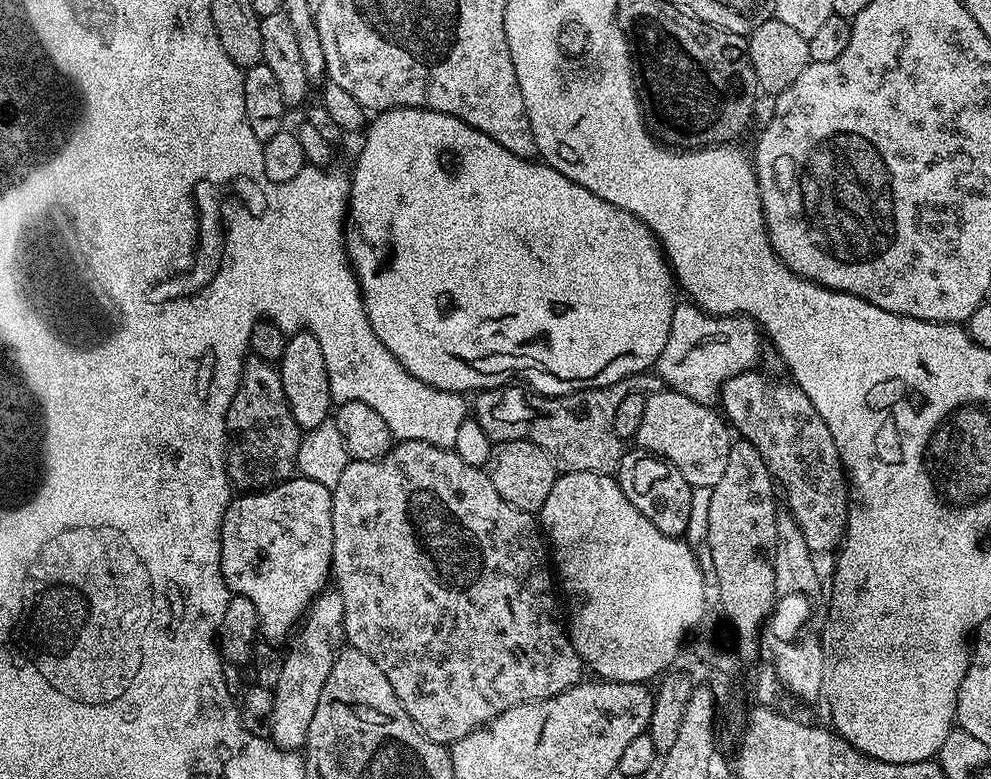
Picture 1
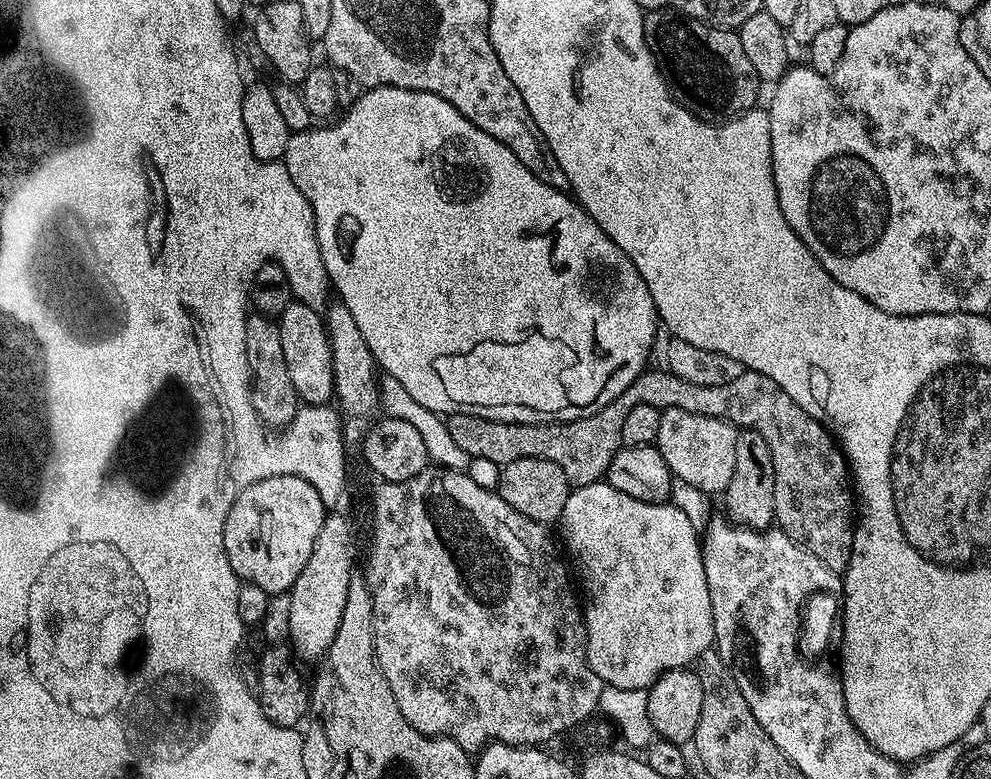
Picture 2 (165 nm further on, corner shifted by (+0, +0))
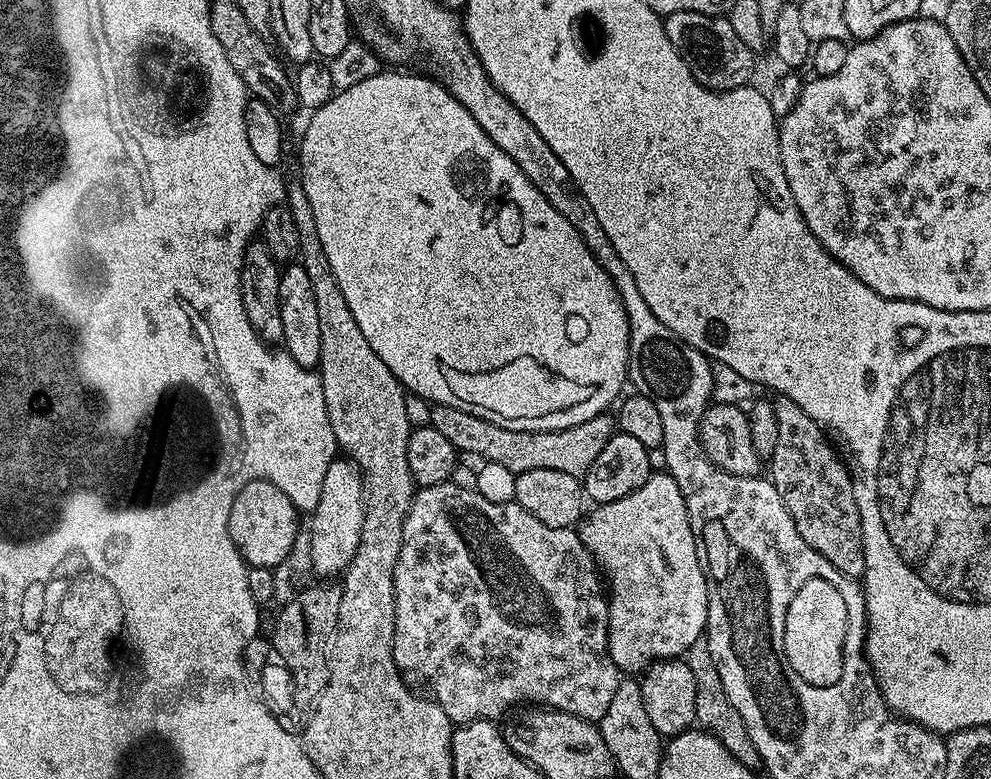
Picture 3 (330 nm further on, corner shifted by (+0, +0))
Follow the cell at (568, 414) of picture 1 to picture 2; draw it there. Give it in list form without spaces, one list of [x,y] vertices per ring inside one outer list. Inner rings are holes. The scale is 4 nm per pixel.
[[[645,370],[618,398],[586,418],[561,424],[511,424],[454,412],[446,423],[450,438],[454,438],[454,443],[466,450],[470,458],[490,458],[490,462],[501,466],[518,462],[518,458],[546,458],[546,462],[562,466],[562,474],[566,474],[572,488],[581,488],[607,477],[610,462],[614,462],[614,454],[622,447],[626,414],[639,404],[690,410],[690,414],[726,420],[737,429],[752,428],[762,434],[773,456],[775,523],[794,543],[814,554],[822,566],[831,572],[844,573],[850,562],[854,531],[854,492],[850,487],[847,459],[832,433],[810,418],[782,386],[778,386],[774,378],[766,378],[766,374],[746,370],[722,386],[698,386],[678,379],[667,370]]]

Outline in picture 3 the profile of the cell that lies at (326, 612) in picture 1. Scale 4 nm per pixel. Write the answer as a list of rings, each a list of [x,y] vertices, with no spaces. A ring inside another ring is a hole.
[[[337,458],[330,462],[330,466],[326,470],[326,479],[322,482],[322,494],[318,497],[318,506],[311,509],[312,529],[307,533],[310,538],[310,558],[314,562],[312,567],[312,575],[316,578],[336,578],[345,572],[350,566],[350,562],[354,558],[354,550],[358,550],[358,542],[362,542],[362,518],[364,517],[364,478],[360,475],[360,469],[347,458]]]

